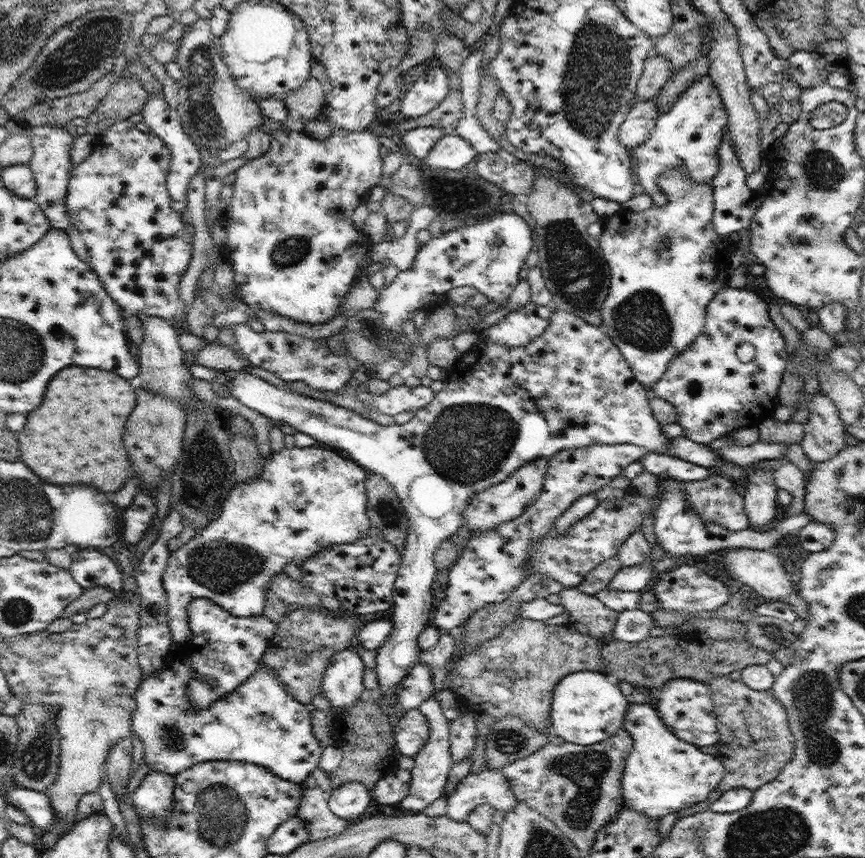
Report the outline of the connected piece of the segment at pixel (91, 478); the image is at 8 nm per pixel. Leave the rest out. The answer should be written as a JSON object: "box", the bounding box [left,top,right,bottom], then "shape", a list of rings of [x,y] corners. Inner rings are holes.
{"box":[18,368,136,492],"shape":[[[64,368],[64,370],[58,372],[58,376],[48,384],[48,390],[46,390],[46,396],[44,396],[42,404],[40,404],[36,410],[32,410],[32,412],[28,414],[28,422],[26,422],[24,430],[18,432],[20,454],[22,454],[24,464],[26,464],[34,474],[38,474],[42,480],[46,480],[46,482],[50,482],[50,484],[78,484],[78,482],[82,482],[82,484],[90,484],[90,486],[94,486],[94,488],[98,488],[98,490],[102,490],[102,492],[119,491],[123,488],[122,484],[127,482],[126,478],[129,479],[133,475],[132,462],[130,462],[130,458],[128,458],[128,454],[126,454],[126,448],[124,448],[124,444],[122,444],[122,434],[124,434],[124,428],[126,428],[124,422],[128,420],[128,416],[130,416],[132,410],[134,410],[134,400],[136,400],[136,398],[134,398],[132,386],[130,386],[126,380],[122,380],[120,376],[116,376],[116,374],[102,372],[100,368]]]}

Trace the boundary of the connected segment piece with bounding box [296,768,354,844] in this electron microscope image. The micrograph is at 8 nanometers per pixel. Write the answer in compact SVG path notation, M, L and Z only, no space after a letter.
M320 768L314 769L310 775L301 783L302 799L299 805L297 818L300 818L305 826L308 828L309 840L307 842L316 842L329 838L329 836L336 836L340 834L348 825L353 824L354 821L346 821L338 816L335 816L329 810L329 799L331 798L333 789L330 787L330 780L327 778L327 772Z

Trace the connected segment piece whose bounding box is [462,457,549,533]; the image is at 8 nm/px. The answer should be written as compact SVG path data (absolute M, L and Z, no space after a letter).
M538 458L531 460L512 472L502 483L494 484L478 494L472 496L470 504L462 512L462 525L467 525L471 533L474 531L484 531L484 529L496 529L498 525L518 518L524 513L526 505L534 501L542 490L546 471L548 468L548 458Z

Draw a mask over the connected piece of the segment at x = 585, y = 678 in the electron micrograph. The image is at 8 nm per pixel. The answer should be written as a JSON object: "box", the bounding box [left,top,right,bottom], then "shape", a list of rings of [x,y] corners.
{"box":[550,672,629,746],"shape":[[[571,672],[560,679],[553,690],[550,721],[552,733],[580,746],[590,746],[613,737],[623,726],[629,702],[619,683],[605,673]]]}

